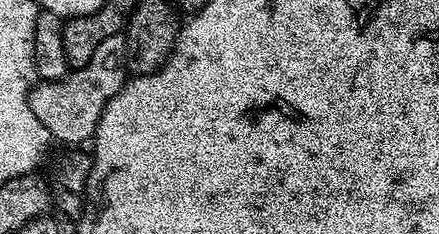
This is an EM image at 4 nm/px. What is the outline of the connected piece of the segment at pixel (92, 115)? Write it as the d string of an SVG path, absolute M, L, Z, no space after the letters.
M125 34L113 35L106 38L97 47L96 53L92 53L92 61L88 61L88 65L73 68L65 77L55 83L35 82L30 89L28 105L32 105L32 113L36 113L36 121L40 121L40 125L44 125L44 129L48 129L51 140L58 142L59 139L62 143L82 145L85 139L86 142L93 140L94 131L98 128L98 122L108 105L108 101L112 101L112 97L116 97L116 93L120 93L120 89L126 84L127 78L126 37Z

